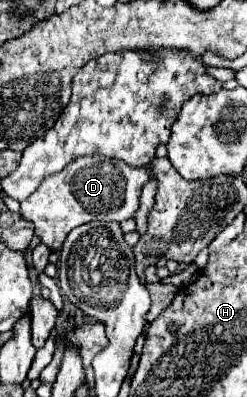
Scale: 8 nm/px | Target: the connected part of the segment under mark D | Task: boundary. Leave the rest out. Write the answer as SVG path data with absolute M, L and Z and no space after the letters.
M85 156L75 158L59 174L47 176L39 188L21 202L21 216L35 224L35 234L47 244L53 252L59 252L67 234L87 222L95 220L115 220L123 222L133 218L139 208L141 188L147 180L153 178L149 168L131 168L125 162L103 158L103 156Z

